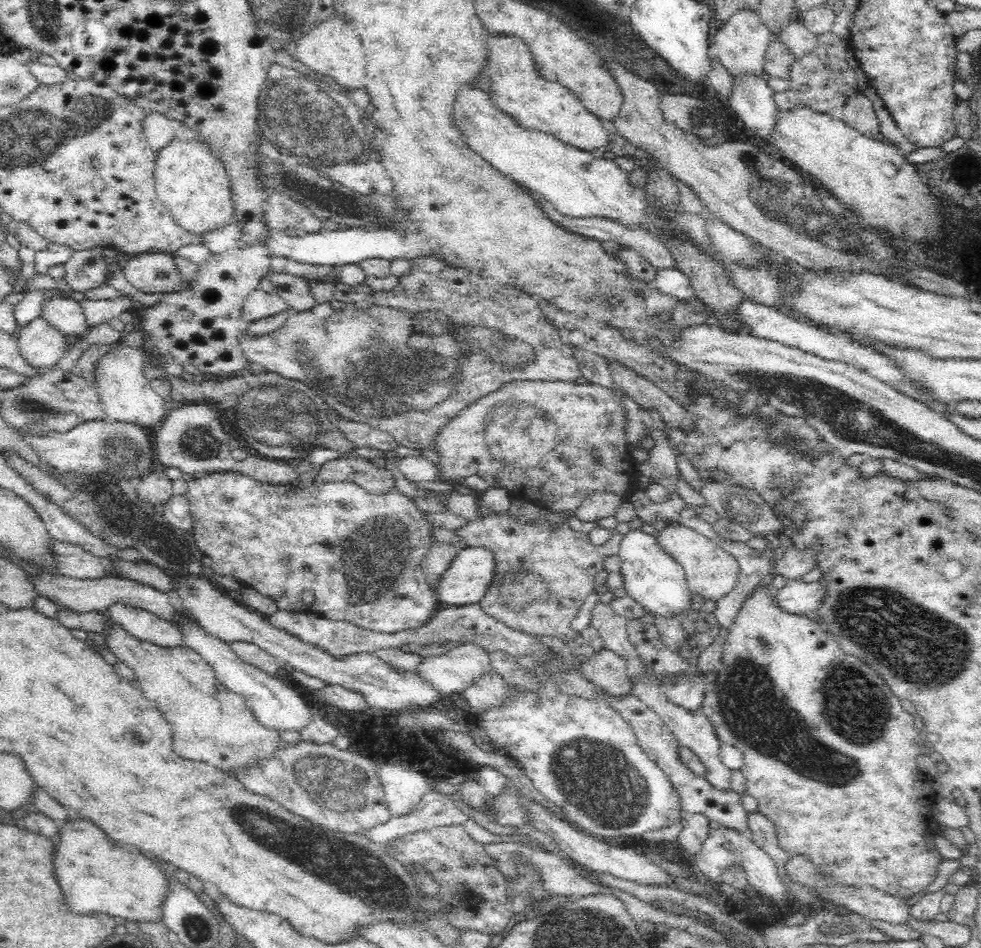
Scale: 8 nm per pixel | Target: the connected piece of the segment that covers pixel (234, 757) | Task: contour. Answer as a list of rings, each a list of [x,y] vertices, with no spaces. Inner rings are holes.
[[[112,621],[112,630],[106,636],[106,647],[118,661],[127,664],[135,673],[136,685],[142,694],[154,702],[171,725],[172,750],[189,761],[207,762],[218,769],[230,773],[236,767],[249,765],[260,759],[269,757],[281,742],[279,732],[266,728],[250,711],[246,702],[239,694],[230,692],[216,679],[213,667],[203,660],[192,648],[182,644],[176,647],[158,647],[150,642],[140,642],[130,636],[123,628]]]

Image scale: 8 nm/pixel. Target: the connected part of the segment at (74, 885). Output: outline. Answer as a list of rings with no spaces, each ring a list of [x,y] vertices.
[[[86,819],[66,820],[55,839],[54,873],[58,884],[66,896],[70,912],[74,914],[106,914],[115,920],[138,922],[163,922],[164,902],[168,894],[170,878],[164,875],[165,869],[156,862],[141,855],[136,849],[110,840],[104,831]]]

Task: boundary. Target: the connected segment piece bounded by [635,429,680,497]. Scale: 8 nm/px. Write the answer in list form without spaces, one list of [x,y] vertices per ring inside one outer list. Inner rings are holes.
[[[652,429],[649,432],[650,440],[654,440],[655,445],[652,448],[652,453],[648,453],[648,460],[644,463],[636,463],[635,468],[638,469],[638,473],[641,476],[652,478],[654,483],[664,485],[664,488],[668,490],[669,497],[677,493],[677,484],[679,482],[679,467],[676,459],[676,451],[671,449],[669,444],[669,437],[666,432],[660,429]]]

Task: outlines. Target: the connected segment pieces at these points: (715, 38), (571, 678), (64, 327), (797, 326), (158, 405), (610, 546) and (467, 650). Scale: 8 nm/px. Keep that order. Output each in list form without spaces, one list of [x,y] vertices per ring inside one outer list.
[[[750,5],[738,7],[725,21],[720,22],[719,26],[716,34],[710,36],[710,48],[708,48],[710,56],[718,57],[719,62],[731,75],[762,74],[768,41],[773,38],[773,34],[769,26],[762,21],[758,10],[752,9]]]
[[[568,673],[564,678],[558,678],[558,680],[559,686],[566,693],[589,695],[590,697],[594,697],[594,694],[596,694],[598,697],[604,698],[606,702],[609,702],[613,708],[621,713],[621,716],[634,729],[638,744],[646,751],[649,759],[655,762],[657,767],[666,775],[666,779],[668,779],[679,798],[681,810],[685,815],[700,813],[706,815],[713,825],[724,825],[751,837],[752,831],[748,827],[748,811],[742,805],[742,795],[736,793],[733,789],[714,788],[706,778],[697,776],[690,767],[686,766],[686,763],[680,759],[680,743],[676,739],[676,735],[672,733],[672,729],[658,717],[654,710],[651,710],[640,699],[632,695],[626,696],[622,700],[605,696],[594,684],[584,679],[581,673]]]
[[[52,298],[44,306],[41,316],[60,330],[63,335],[86,336],[91,327],[86,321],[81,304],[73,298]]]
[[[744,299],[738,303],[732,315],[734,319],[737,319],[738,325],[741,326],[741,330],[744,330],[746,335],[780,342],[784,346],[791,346],[792,348],[798,348],[804,352],[815,354],[822,358],[822,360],[844,362],[847,365],[855,366],[858,370],[888,386],[893,386],[898,392],[918,402],[924,402],[924,404],[928,404],[928,402],[944,404],[944,401],[928,385],[924,385],[920,379],[914,379],[906,369],[902,369],[894,357],[890,357],[889,354],[884,354],[870,345],[862,345],[861,342],[848,337],[846,334],[839,334],[826,328],[821,328],[810,320],[802,321],[802,318],[784,314],[776,307],[755,304],[749,299]]]
[[[120,343],[120,348],[110,352],[108,356],[98,360],[96,381],[98,381],[98,393],[102,401],[102,409],[106,411],[108,420],[134,424],[140,428],[154,433],[155,429],[166,418],[166,406],[168,400],[160,397],[150,387],[150,381],[143,375],[144,348],[132,347],[126,343]]]
[[[492,514],[472,520],[456,529],[468,543],[468,547],[482,547],[496,553],[498,566],[492,586],[478,604],[486,614],[503,622],[508,628],[524,631],[534,637],[550,636],[561,639],[575,657],[582,656],[588,662],[596,654],[587,646],[581,633],[570,627],[580,606],[588,594],[595,592],[594,576],[604,568],[607,556],[617,554],[622,534],[628,534],[629,522],[620,522],[612,530],[612,536],[602,546],[594,546],[589,533],[577,532],[568,525],[549,528],[545,522],[523,525],[511,518]]]
[[[463,643],[442,656],[419,660],[416,675],[441,695],[462,693],[478,676],[492,670],[489,654],[476,644]]]

